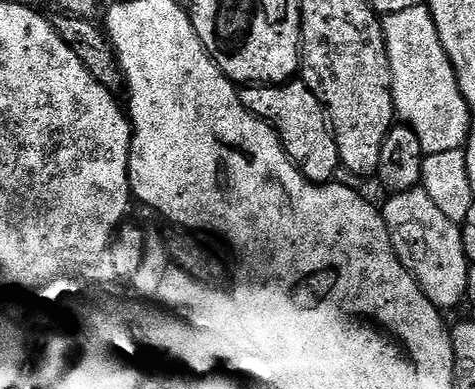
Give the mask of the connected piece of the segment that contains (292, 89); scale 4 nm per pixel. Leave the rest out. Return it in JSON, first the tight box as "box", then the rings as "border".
{"box":[262,80,342,179],"border":[[[298,80],[283,81],[267,88],[270,90],[263,95],[262,105],[267,109],[265,112],[276,122],[287,149],[294,160],[300,163],[302,172],[314,179],[333,178],[330,176],[340,169],[342,159],[338,136],[334,134],[334,120],[331,119],[330,110],[327,109],[319,90],[313,84],[305,85]]]}

